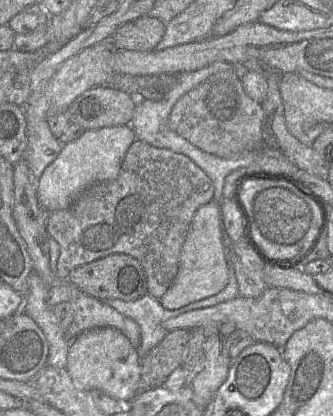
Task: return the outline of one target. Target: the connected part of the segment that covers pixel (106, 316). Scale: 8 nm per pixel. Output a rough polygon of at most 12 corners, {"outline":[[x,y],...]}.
{"outline":[[71,284],[74,319],[68,342],[87,330],[112,327],[135,348],[139,325]]}

